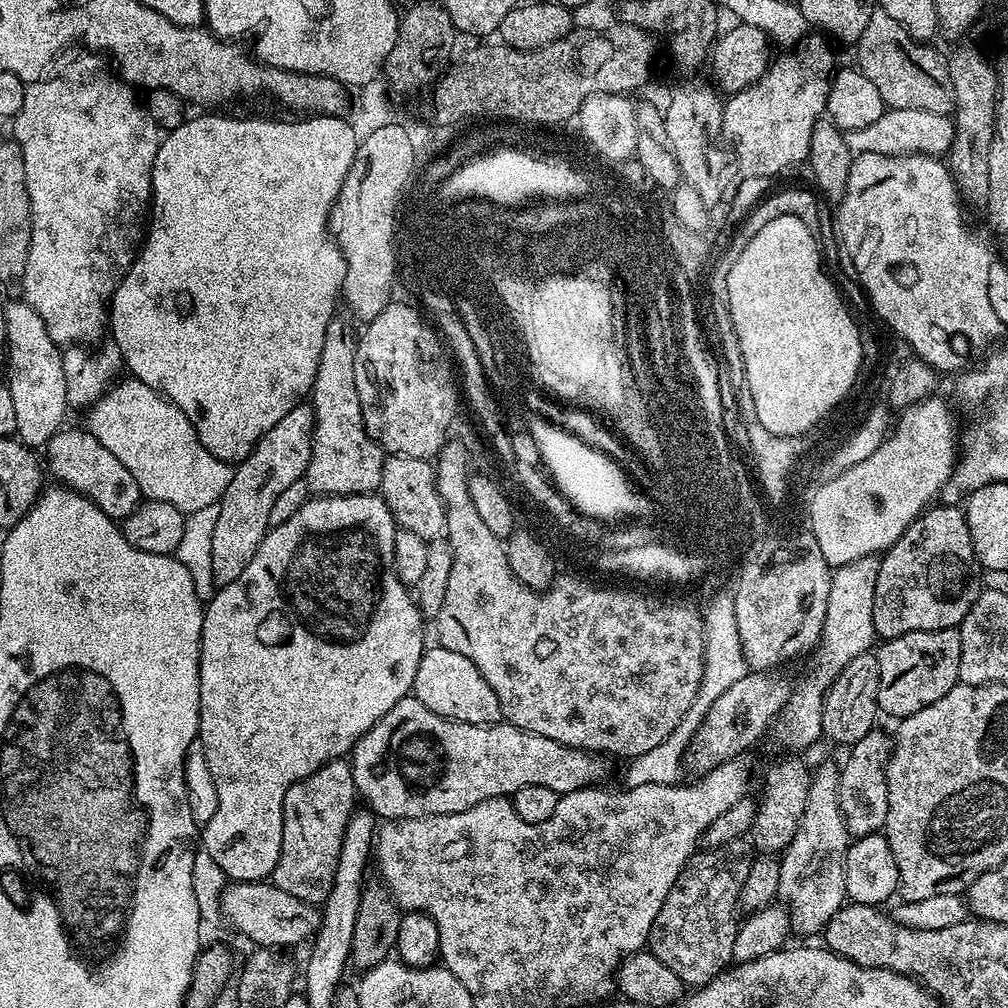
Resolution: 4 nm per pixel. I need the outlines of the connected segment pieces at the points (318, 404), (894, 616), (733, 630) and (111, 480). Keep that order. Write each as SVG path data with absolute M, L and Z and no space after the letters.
M333 318L326 326L326 338L322 346L322 354L318 362L318 374L312 383L310 403L312 411L316 413L316 425L312 431L312 453L306 479L308 491L321 496L349 496L350 494L372 494L380 487L382 466L386 453L379 444L371 438L364 425L362 402L358 398L356 385L356 341L357 333L341 318Z
M960 506L936 507L921 512L880 560L878 582L874 586L874 630L881 641L918 630L959 629L966 614L970 614L970 606L980 597L982 569L976 561L964 509Z
M717 591L708 607L708 618L704 621L704 669L696 701L690 706L684 722L679 724L662 742L658 742L654 750L646 750L646 754L638 754L627 761L627 787L677 783L681 779L684 752L707 714L708 707L714 702L714 698L718 698L725 690L730 690L730 686L734 686L734 682L747 676L749 671L748 663L745 662L742 654L742 642L738 638L738 622L734 614L732 596L727 591Z
M64 426L52 436L46 445L47 471L50 476L52 471L52 476L56 479L53 481L97 504L111 520L123 521L141 503L138 482L134 482L134 474L130 474L130 470L126 470L126 466L122 466L122 462L118 462L118 458L114 458L114 454L110 454L102 442L98 442L98 438L94 438L83 427L80 428Z

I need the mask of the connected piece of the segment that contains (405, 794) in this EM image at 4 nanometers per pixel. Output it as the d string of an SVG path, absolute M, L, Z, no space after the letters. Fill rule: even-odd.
M415 695L403 696L397 704L390 706L386 714L370 730L366 730L364 737L358 741L350 753L350 763L352 765L352 777L356 787L356 795L361 801L364 800L369 809L377 817L384 820L401 820L402 818L418 818L419 816L441 816L442 814L454 814L462 810L470 810L478 802L486 802L490 798L499 796L508 798L512 793L522 790L522 786L546 786L546 790L554 790L561 794L573 792L579 788L590 788L601 783L600 779L608 772L609 761L603 755L594 752L584 752L580 748L571 748L562 742L554 742L554 738L542 738L542 734L534 734L522 730L518 726L507 722L497 722L495 724L468 724L465 720L447 720L444 716L434 714L422 702L417 700Z

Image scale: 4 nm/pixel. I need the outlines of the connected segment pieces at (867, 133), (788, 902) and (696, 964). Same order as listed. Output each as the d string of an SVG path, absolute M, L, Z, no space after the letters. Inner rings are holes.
M888 108L882 118L870 122L870 126L862 126L862 130L850 130L844 133L846 146L854 154L886 154L887 156L943 157L956 133L956 125L951 115L930 110L914 110L913 108Z
M835 763L814 768L808 785L806 814L802 814L802 822L798 822L798 834L794 834L779 857L776 895L788 909L788 923L793 933L821 933L830 918L846 903L844 855L850 837L838 806L836 787L839 781L840 769Z
M744 838L717 848L705 847L693 855L670 894L666 894L666 902L662 902L658 918L654 918L647 947L686 986L708 984L733 963L740 884L746 882L753 859L754 849Z

